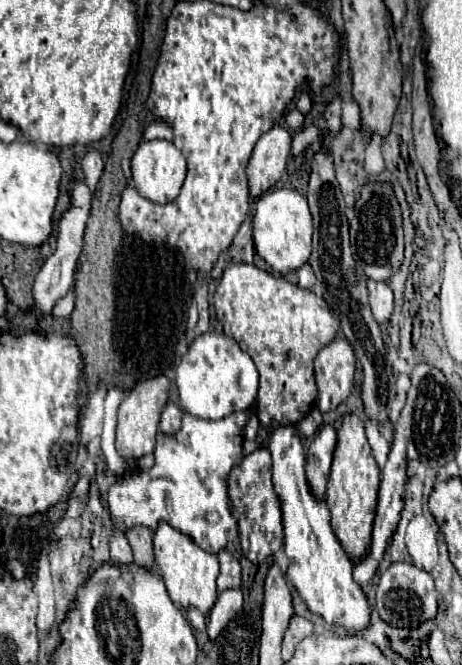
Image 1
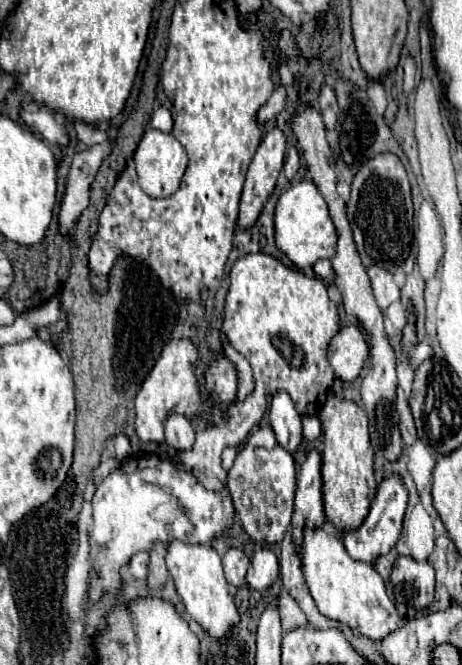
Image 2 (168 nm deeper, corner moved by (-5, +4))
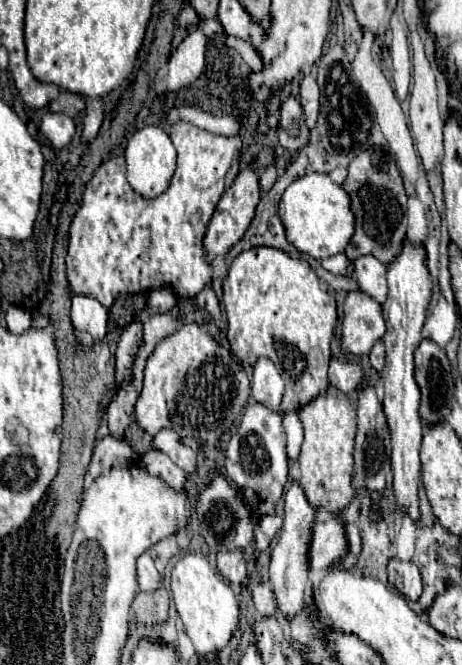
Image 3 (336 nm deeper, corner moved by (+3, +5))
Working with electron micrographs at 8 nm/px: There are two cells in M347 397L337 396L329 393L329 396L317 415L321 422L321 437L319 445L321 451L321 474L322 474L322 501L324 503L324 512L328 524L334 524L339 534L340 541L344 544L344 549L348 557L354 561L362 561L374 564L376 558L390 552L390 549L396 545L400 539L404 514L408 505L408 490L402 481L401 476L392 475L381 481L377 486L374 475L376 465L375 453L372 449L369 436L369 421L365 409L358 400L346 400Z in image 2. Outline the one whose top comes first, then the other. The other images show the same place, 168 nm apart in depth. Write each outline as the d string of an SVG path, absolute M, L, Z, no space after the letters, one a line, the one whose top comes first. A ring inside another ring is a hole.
M329 393L329 396L317 415L321 422L322 501L328 524L334 524L340 534L362 524L375 497L377 485L374 479L376 465L375 453L369 436L369 421L365 409L358 400L346 400L347 397Z
M392 475L381 481L377 486L375 497L372 499L370 510L360 526L343 530L339 534L340 541L348 557L354 561L362 561L374 564L376 558L390 552L400 539L404 514L408 505L408 490L401 476Z

